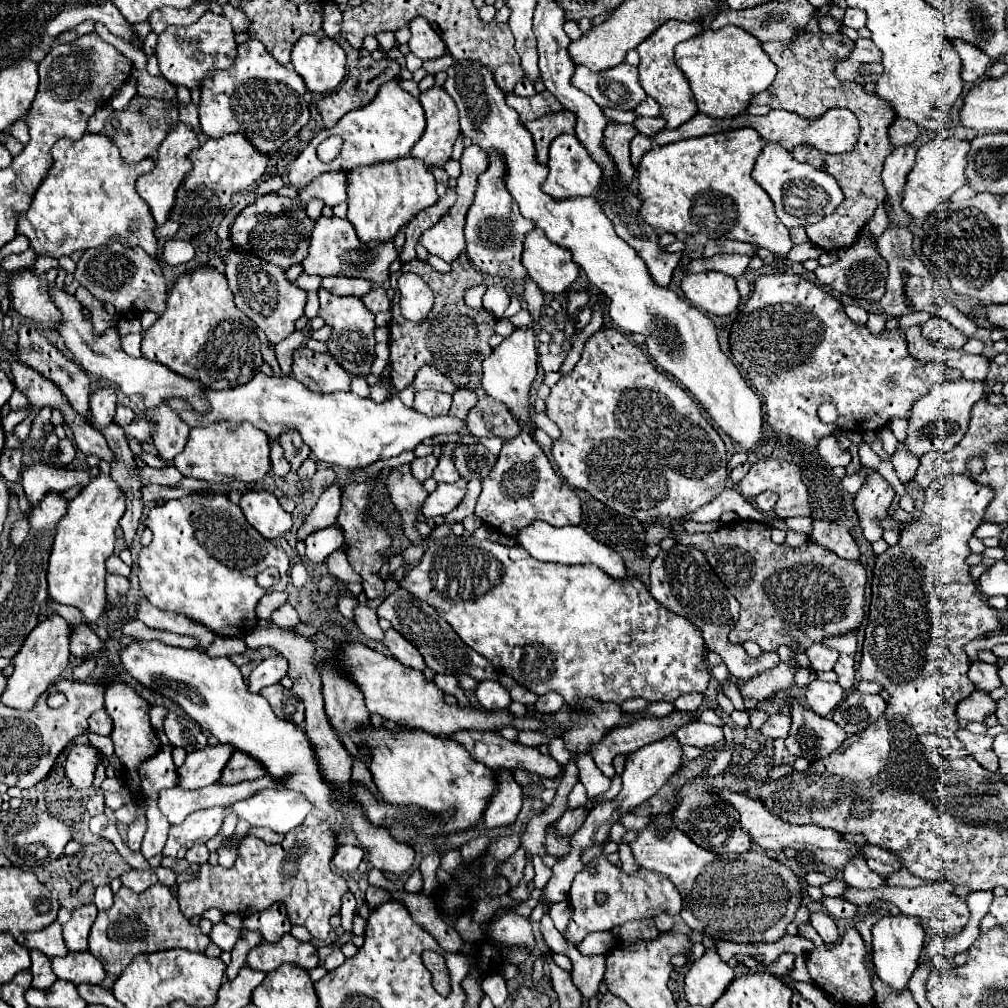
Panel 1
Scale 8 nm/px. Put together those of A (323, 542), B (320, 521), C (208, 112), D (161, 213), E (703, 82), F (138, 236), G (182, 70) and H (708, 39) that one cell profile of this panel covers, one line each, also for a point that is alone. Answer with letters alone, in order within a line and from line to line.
A
B
C
D
E H
F
G

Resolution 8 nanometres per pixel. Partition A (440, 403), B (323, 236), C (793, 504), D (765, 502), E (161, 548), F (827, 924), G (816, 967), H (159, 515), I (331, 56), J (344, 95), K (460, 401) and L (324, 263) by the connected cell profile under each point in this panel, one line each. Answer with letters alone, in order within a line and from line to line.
A
B L
C
D
E H
F
G
I
J
K

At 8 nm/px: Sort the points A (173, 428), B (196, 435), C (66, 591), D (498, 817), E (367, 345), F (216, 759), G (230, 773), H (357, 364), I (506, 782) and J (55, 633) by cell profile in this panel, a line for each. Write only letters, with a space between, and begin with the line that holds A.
A
B
C
D I
E H
F
G
J

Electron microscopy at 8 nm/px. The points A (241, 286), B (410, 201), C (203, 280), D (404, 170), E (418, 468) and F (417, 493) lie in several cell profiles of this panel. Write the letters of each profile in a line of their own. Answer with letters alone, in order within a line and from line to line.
A
B D
C
E
F

